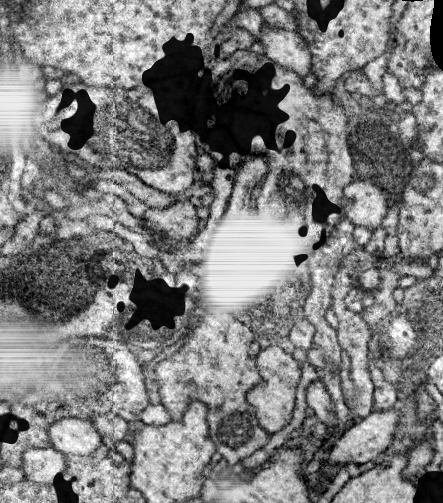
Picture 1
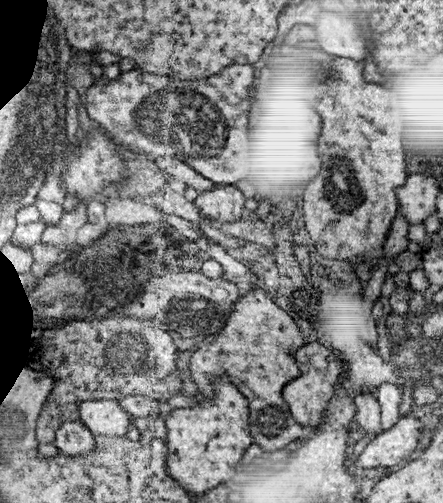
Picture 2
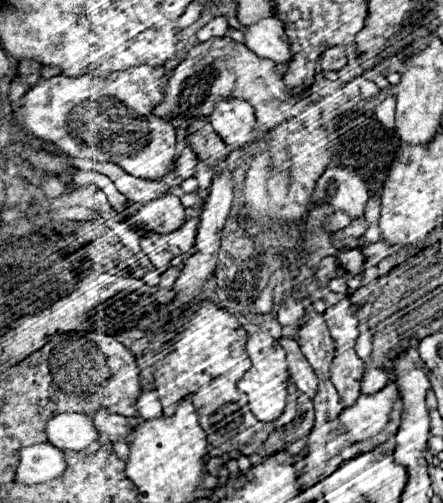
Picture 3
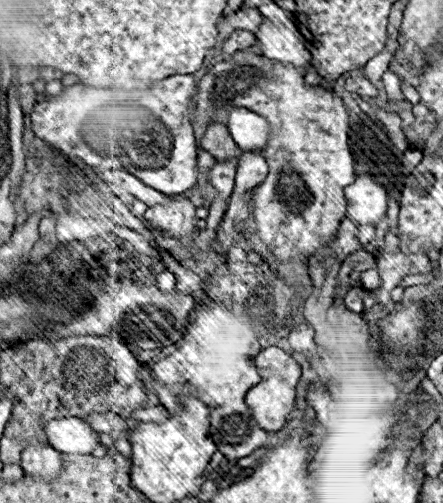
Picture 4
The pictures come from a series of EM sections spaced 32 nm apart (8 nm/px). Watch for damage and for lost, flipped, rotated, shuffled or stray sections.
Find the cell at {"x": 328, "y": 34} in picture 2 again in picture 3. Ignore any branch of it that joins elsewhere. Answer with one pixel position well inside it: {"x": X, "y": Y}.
{"x": 267, "y": 40}

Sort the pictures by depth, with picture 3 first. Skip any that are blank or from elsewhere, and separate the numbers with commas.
3, 1, 4, 2

